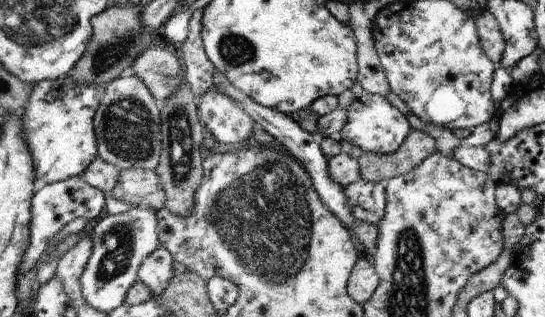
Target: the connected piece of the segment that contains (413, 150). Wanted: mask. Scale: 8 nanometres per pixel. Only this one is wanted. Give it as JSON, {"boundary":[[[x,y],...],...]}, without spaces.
{"boundary":[[[411,129],[396,152],[380,158],[370,158],[370,162],[366,160],[366,170],[362,170],[362,174],[368,180],[382,180],[385,183],[391,178],[410,172],[436,152],[435,138],[432,135]]]}

